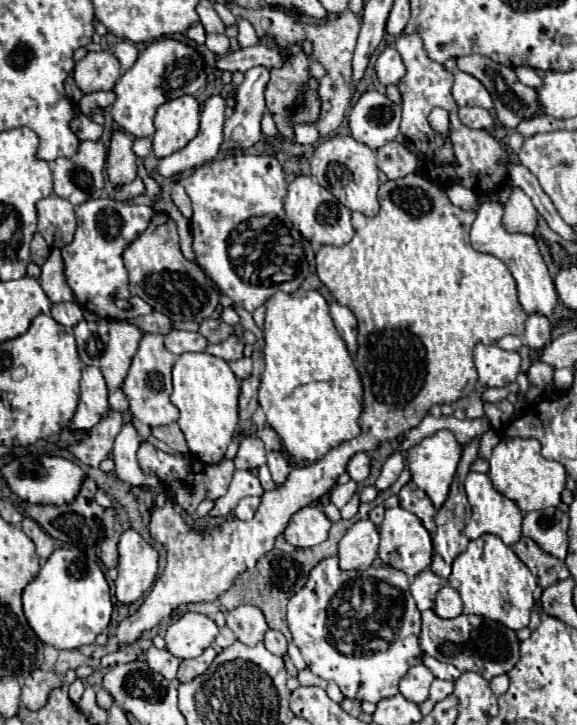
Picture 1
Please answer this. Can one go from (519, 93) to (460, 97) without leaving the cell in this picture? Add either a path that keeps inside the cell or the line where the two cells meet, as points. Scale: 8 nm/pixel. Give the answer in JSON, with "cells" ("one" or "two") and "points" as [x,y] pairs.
{"cells":"two","points":[[458,69],[461,72],[471,74],[471,76],[481,81],[487,92],[491,94],[494,108]]}

